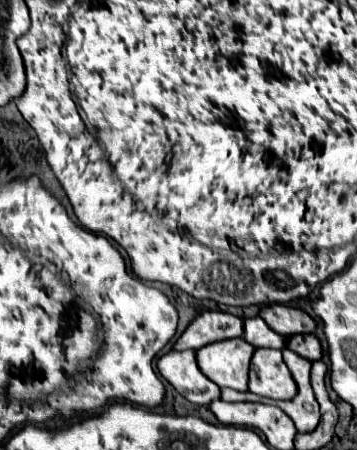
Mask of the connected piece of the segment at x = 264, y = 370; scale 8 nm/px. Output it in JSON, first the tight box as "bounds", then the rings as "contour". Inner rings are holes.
{"bounds":[248,348,296,400],"contour":[[[256,348],[250,364],[248,390],[272,400],[290,400],[296,394],[294,378],[290,376],[280,350]]]}

